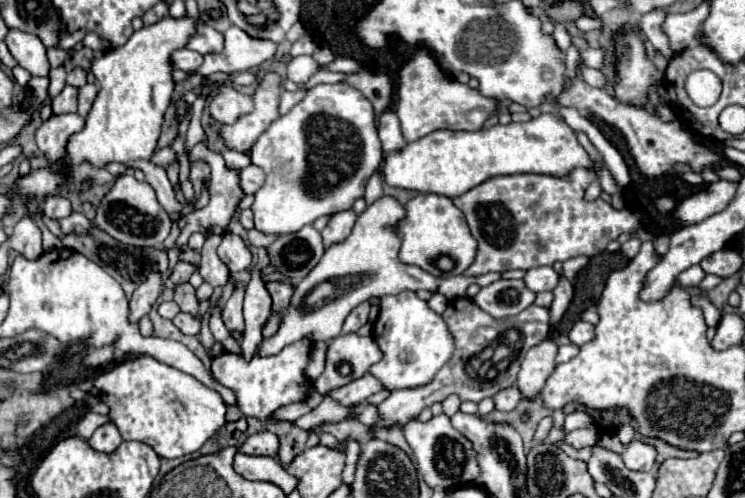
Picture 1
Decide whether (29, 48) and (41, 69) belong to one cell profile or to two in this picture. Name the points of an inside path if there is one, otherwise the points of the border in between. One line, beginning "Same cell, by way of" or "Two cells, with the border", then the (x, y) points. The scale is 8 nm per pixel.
Same cell, by way of (36, 57)

